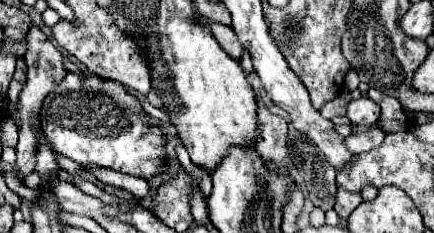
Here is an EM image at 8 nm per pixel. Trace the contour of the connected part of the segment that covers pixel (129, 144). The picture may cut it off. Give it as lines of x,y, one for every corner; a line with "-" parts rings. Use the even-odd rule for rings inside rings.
68,73
44,99
40,123
52,151
82,165
90,163
110,167
128,175
150,179
162,169
166,159
162,147
164,135
158,127
148,125
148,117
136,97
130,95
120,83
104,81
96,75
88,75
84,79

